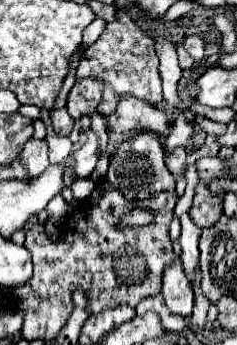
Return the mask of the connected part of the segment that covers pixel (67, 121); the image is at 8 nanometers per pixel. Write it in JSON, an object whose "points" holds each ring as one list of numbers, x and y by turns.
{"points":[[67,109,51,111,51,121,53,121,53,129,57,135,69,135,75,127,75,119,67,113]]}

